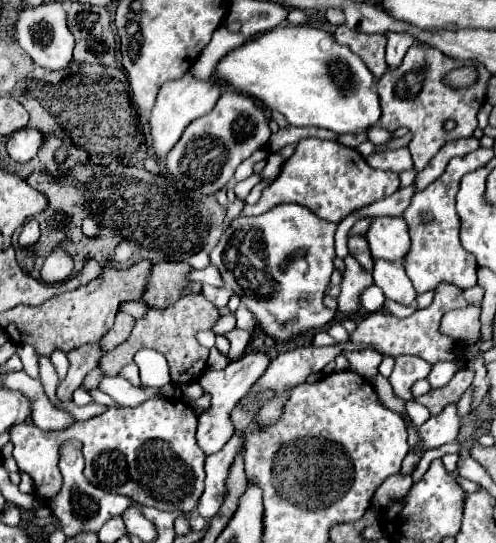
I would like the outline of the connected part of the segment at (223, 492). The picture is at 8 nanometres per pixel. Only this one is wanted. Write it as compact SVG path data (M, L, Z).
M235 432L223 450L205 460L205 492L197 506L197 512L201 512L205 520L211 520L219 512L227 496L227 470L231 468L235 456L245 450L245 436L247 434Z

